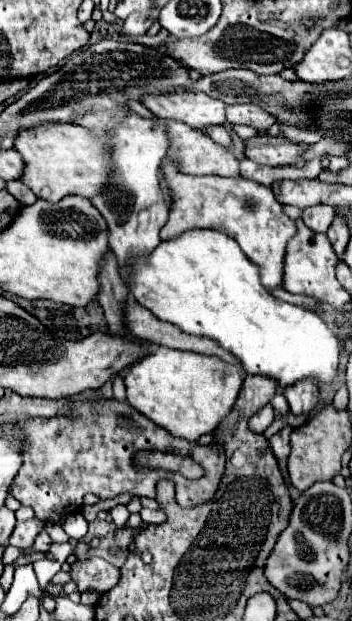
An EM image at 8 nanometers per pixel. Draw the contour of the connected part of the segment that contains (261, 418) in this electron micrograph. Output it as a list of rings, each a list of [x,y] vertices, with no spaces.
[[[267,404],[265,408],[261,408],[251,420],[249,420],[249,428],[255,432],[255,434],[263,434],[275,420],[275,414],[273,414],[273,408]]]

